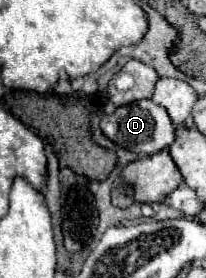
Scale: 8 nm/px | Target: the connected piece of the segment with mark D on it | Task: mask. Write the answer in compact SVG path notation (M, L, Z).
M141 99L131 105L123 105L113 115L105 115L101 119L101 129L113 143L117 143L123 149L129 149L141 157L155 155L157 151L169 147L175 139L175 127L173 127L169 115L165 113L165 109L161 105L153 103L151 99Z

